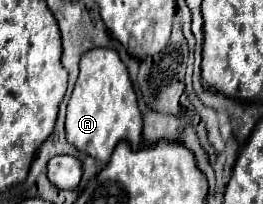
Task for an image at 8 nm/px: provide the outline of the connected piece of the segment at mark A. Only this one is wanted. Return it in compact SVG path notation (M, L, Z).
M91 49L79 63L79 77L67 105L65 121L67 141L93 159L107 163L119 141L129 141L133 149L141 147L141 111L131 85L129 71L115 49Z

